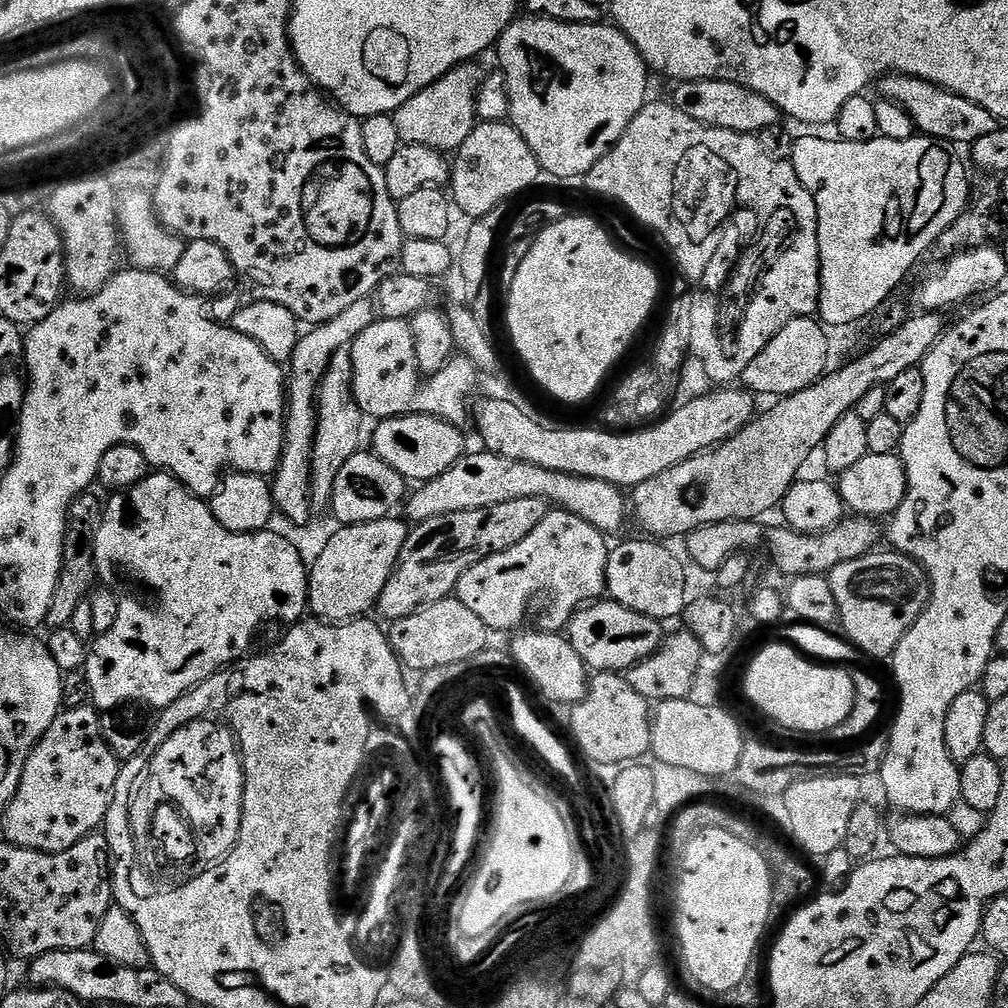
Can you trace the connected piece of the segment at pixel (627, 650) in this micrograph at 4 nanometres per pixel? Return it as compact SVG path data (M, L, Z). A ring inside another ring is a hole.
M601 598L579 608L567 626L566 639L572 643L574 650L578 650L589 669L623 673L659 650L666 635L664 628L659 620L638 614L617 600Z

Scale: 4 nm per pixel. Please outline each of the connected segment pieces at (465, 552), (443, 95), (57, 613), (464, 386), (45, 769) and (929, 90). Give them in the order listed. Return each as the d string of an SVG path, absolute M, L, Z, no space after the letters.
M542 497L514 498L498 506L442 514L415 525L402 546L402 554L386 582L386 590L382 590L378 612L385 616L385 621L391 622L413 616L439 600L449 599L456 591L458 578L462 578L470 566L482 562L482 558L490 558L490 554L518 546L549 511L549 503Z
M479 63L459 64L426 90L414 94L397 112L391 113L394 126L398 126L401 145L426 146L445 154L455 153L470 138L477 126L476 95L480 89L482 71Z
M89 490L80 495L68 511L68 529L64 539L64 561L58 578L58 590L54 590L54 602L48 611L46 621L49 629L67 628L71 625L75 612L82 601L89 599L90 593L97 587L96 559L94 542L96 531L104 517L104 504Z
M378 318L358 334L350 347L354 362L354 398L365 417L372 419L373 416L373 421L379 422L419 414L437 416L439 420L457 426L464 426L467 420L469 423L472 395L480 384L482 373L468 356L453 355L445 368L422 379L418 358L414 354L412 325L408 320Z
M65 707L54 718L50 730L46 730L44 737L34 746L26 762L26 770L22 770L22 782L10 806L2 814L3 839L7 843L39 852L61 852L70 850L70 846L82 842L82 838L93 835L103 825L106 810L110 810L114 782L120 773L121 761L116 759L116 755L102 738L100 712L95 707L87 707Z
M889 74L880 77L878 87L880 87L879 99L902 106L902 110L906 110L910 118L914 118L917 133L933 136L935 140L947 142L949 145L971 146L974 142L978 142L978 138L994 134L994 130L998 127L997 118L994 114L990 114L990 110L970 102L970 98L962 98L958 94L947 92L946 89L926 82L922 78Z

